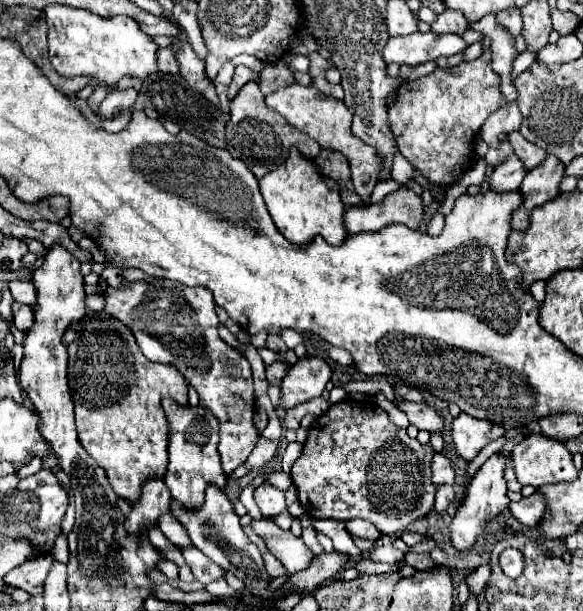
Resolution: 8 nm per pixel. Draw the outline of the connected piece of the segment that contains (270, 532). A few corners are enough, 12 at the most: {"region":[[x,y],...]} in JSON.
{"region":[[253,522],[287,576],[305,570],[315,554],[277,524]]}

